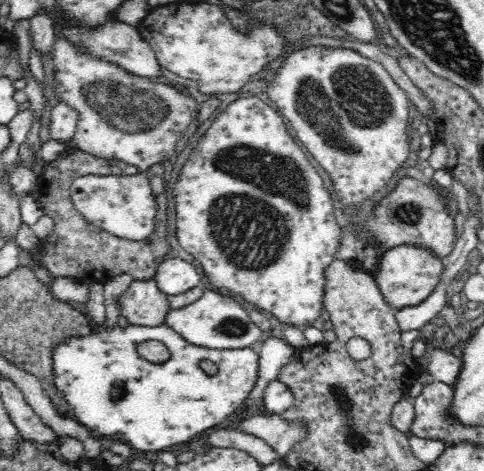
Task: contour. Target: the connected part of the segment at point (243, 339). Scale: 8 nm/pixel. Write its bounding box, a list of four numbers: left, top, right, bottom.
[162,291,265,350]

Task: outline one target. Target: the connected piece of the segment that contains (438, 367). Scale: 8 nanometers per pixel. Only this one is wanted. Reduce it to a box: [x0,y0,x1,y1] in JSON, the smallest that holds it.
[415,348,462,385]

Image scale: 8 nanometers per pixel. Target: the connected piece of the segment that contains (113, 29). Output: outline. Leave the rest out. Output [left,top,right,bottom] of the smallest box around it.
[64,20,165,80]

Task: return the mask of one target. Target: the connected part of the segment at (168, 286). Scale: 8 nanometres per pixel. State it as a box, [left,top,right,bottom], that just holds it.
[153,258,200,295]

